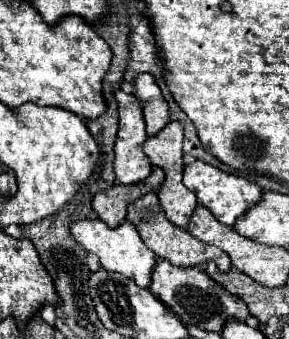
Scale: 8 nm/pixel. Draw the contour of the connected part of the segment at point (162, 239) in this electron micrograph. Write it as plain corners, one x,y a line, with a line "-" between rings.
157,194
153,196
143,196
141,200
135,200
133,204
129,204
127,208
127,220
137,228
139,236
143,238
145,246
151,248
157,258
161,260
169,260
171,264
175,266
183,266
183,268
191,268
191,266
199,266
199,264
207,264
207,262
215,262
217,268
221,272
227,272
231,268
231,260
225,252
221,252
219,248
215,246
209,246
205,242
199,242
197,238
193,238
187,230
183,228
177,228
175,224
171,224
167,218
165,218
165,212
157,200

